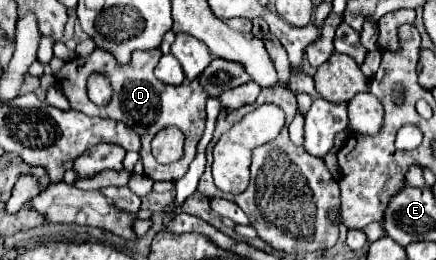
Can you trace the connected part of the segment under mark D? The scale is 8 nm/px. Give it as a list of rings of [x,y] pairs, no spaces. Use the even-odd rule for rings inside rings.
[[[95,48],[89,56],[81,58],[73,58],[69,60],[59,72],[57,72],[57,84],[63,90],[63,94],[67,96],[67,100],[71,102],[71,106],[87,116],[99,116],[99,118],[115,118],[115,120],[125,120],[133,130],[137,130],[137,134],[143,138],[143,146],[141,146],[141,160],[145,166],[145,174],[151,180],[177,180],[177,178],[167,178],[167,176],[179,176],[183,178],[189,170],[191,160],[195,158],[195,150],[197,150],[197,142],[203,136],[205,130],[205,102],[207,102],[207,94],[203,94],[203,88],[199,86],[197,80],[189,82],[185,80],[179,86],[169,86],[163,84],[155,78],[153,70],[157,66],[161,58],[161,50],[145,50],[145,52],[133,52],[129,64],[119,64],[115,60],[113,54],[109,54],[103,48]],[[93,72],[103,72],[111,78],[111,84],[115,86],[115,98],[111,100],[111,104],[103,110],[99,110],[99,106],[95,106],[93,102],[89,102],[87,98],[87,78]],[[165,126],[177,126],[181,128],[181,132],[187,136],[187,156],[183,156],[179,162],[173,162],[169,166],[157,164],[157,160],[151,154],[151,140],[155,136],[157,130],[165,128]]]

